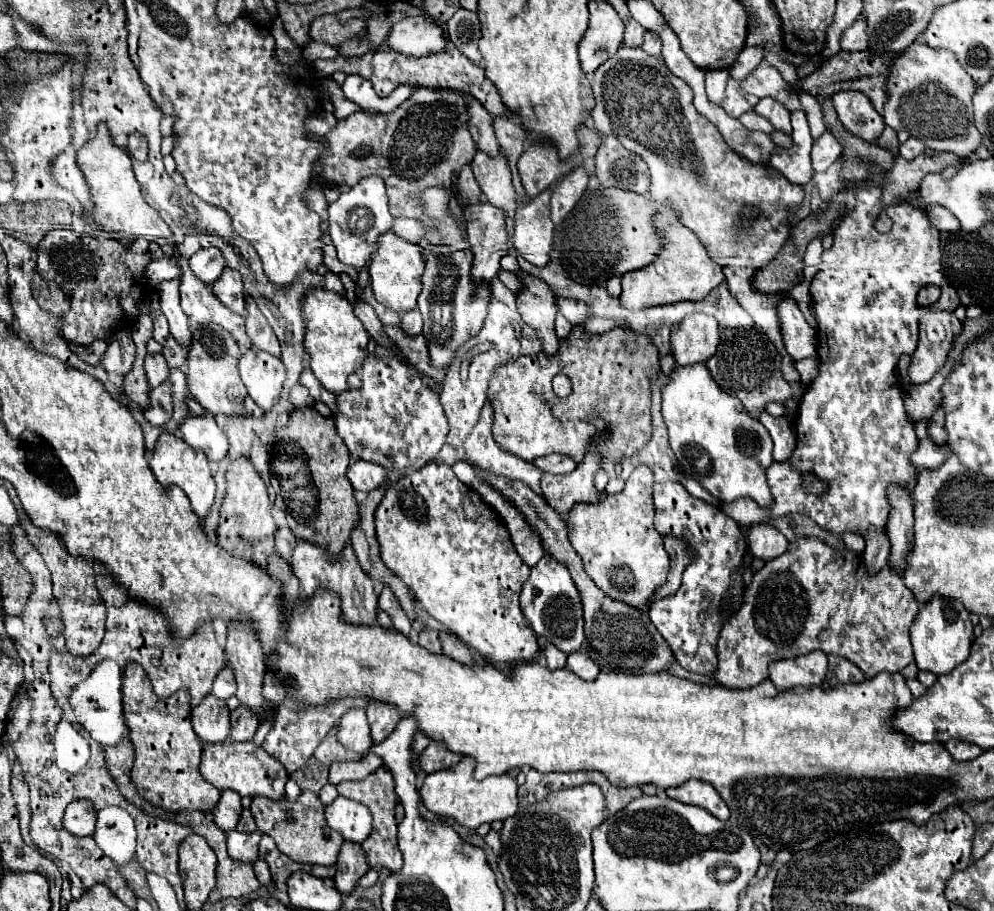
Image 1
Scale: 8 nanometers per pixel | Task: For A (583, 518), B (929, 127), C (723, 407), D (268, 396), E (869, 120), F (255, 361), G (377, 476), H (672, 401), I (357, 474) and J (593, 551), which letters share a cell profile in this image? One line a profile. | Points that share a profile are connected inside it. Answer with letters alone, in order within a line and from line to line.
A J
B
C H
D F
E
G I

